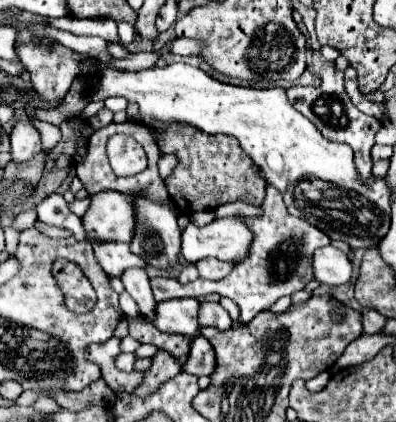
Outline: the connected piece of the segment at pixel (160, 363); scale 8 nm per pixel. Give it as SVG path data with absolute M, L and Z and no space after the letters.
M159 350L153 356L153 366L145 372L143 382L133 390L133 396L149 396L151 392L157 392L157 388L165 384L165 380L171 380L179 372L181 372L179 362L165 350Z

